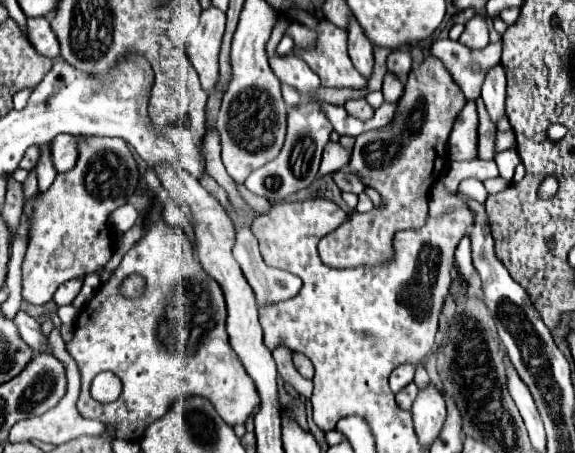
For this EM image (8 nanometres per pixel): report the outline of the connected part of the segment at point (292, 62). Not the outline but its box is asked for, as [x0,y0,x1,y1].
[269,53,321,95]

